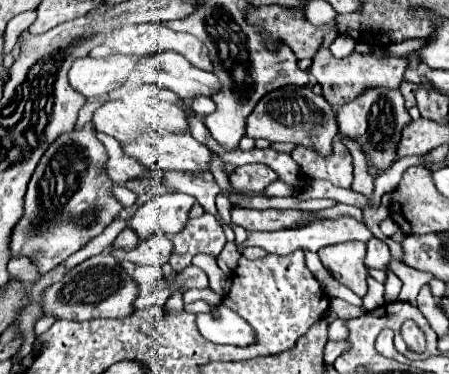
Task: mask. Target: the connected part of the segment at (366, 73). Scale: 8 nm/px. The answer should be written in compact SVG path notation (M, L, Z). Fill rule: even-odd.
M329 27L327 33L327 45L323 45L319 49L319 53L313 59L311 65L311 73L317 77L319 85L323 87L323 97L331 103L331 105L343 105L353 101L357 95L361 95L367 87L389 87L389 89L397 89L403 81L403 73L407 69L407 55L403 57L395 57L389 53L369 53L369 55L355 55L351 53L345 59L335 59L329 51L329 43L333 43L333 39L337 39L337 31L335 27Z

